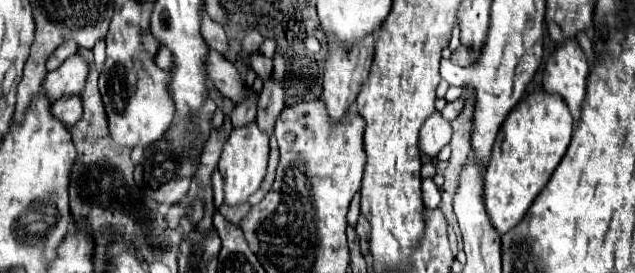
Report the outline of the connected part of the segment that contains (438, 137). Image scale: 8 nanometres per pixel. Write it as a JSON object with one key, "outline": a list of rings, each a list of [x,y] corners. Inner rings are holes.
{"outline":[[[435,112],[431,118],[427,118],[427,122],[421,128],[421,136],[419,136],[419,150],[421,154],[435,158],[443,146],[447,146],[451,142],[451,124],[439,114]]]}

